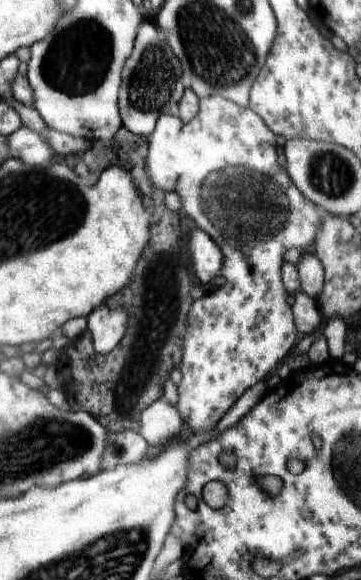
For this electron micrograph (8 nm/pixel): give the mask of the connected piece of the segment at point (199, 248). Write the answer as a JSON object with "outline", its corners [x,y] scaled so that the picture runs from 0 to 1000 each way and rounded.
{"outline":[[[532,390],[532,412],[526,412],[529,447],[537,447],[537,464],[554,484],[582,488],[593,478],[612,474],[618,459],[618,436],[590,412],[548,391]]]}

